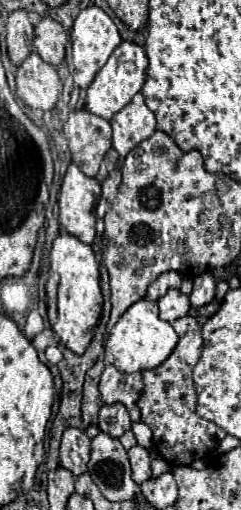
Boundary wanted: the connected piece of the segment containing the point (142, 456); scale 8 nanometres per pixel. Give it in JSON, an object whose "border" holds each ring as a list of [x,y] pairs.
{"border":[[[136,445],[128,451],[128,459],[132,465],[132,481],[142,485],[144,481],[150,479],[150,455],[144,447]]]}

